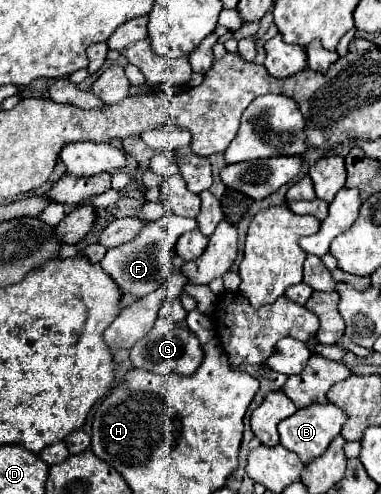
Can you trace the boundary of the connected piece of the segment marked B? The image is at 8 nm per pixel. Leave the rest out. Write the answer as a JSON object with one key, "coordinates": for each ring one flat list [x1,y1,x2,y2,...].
{"coordinates":[[317,404,317,406,305,408,305,410,297,410,293,416,285,418,285,420,279,424,281,444,283,444,287,450,295,452,295,454,301,458,303,464,309,464,309,462,313,462,315,458,319,458,319,456,327,450,327,446,331,444,331,440,333,440,335,436,341,434,341,428,343,428,345,422,347,422,345,412,343,412,341,408,337,408,337,406,333,406,333,404,325,404,325,406]]}

